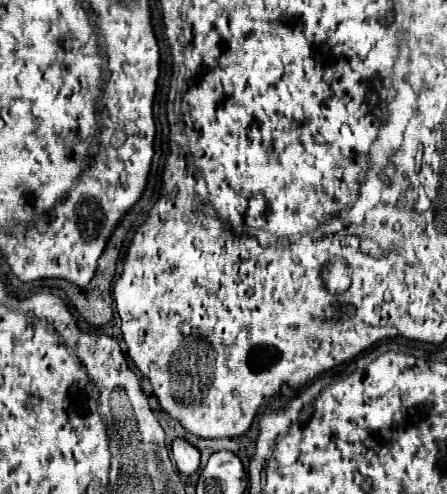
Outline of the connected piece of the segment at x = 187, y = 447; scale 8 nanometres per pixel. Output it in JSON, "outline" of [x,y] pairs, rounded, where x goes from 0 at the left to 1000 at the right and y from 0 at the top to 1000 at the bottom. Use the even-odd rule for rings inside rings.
{"outline":[[[407,885],[385,893],[385,925],[394,933],[398,953],[412,962],[430,962],[447,945],[447,913]]]}

